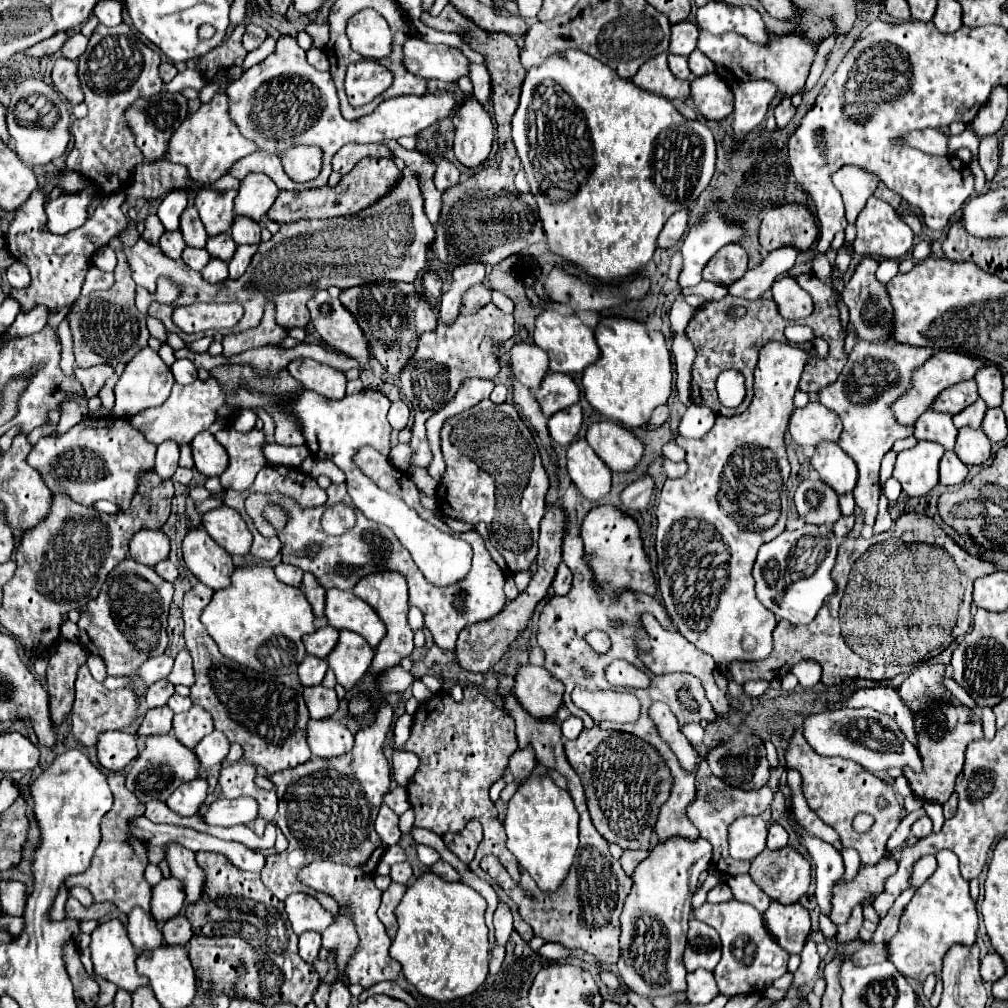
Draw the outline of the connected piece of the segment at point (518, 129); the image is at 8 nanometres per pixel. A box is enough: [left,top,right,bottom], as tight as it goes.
[513,50,715,282]

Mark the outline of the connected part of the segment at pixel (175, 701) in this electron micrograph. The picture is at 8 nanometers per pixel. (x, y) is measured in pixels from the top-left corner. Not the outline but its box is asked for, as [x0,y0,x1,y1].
[167,694,193,712]

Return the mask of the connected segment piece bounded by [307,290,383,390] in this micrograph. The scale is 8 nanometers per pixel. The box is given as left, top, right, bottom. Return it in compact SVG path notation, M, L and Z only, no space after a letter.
M319 290L319 292L313 294L313 298L309 300L307 306L309 306L309 312L311 312L311 322L313 322L315 330L319 332L321 340L323 340L327 346L331 346L333 350L343 352L343 354L347 354L347 356L359 360L361 366L363 366L363 370L361 370L361 374L359 374L363 386L369 388L369 390L379 390L381 384L383 384L383 380L377 378L377 376L371 372L371 366L369 366L371 354L369 354L369 350L367 350L367 340L365 340L361 328L357 326L355 318L353 318L353 316L349 314L349 310L343 308L343 304L339 302L339 298L331 298L327 290Z

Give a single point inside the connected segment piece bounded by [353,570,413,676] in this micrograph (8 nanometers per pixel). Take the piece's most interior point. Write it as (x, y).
(386, 591)

